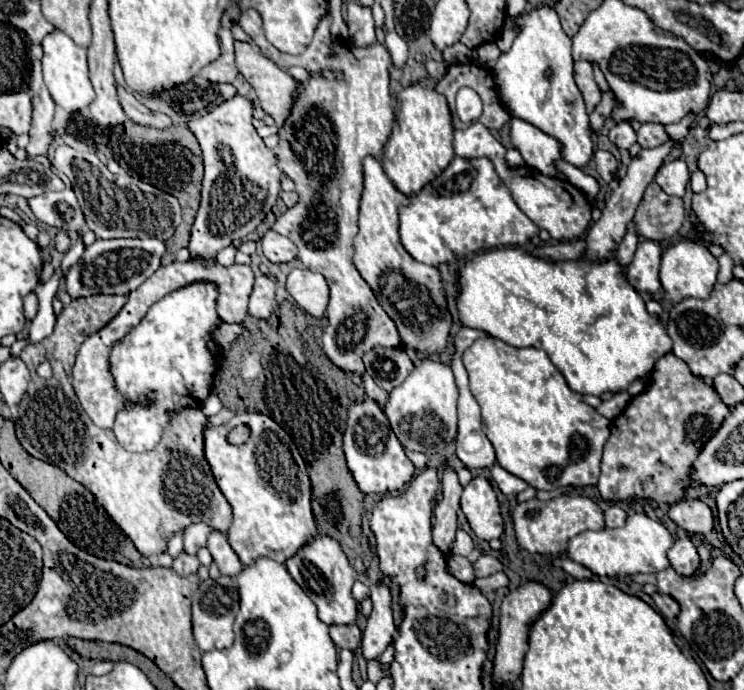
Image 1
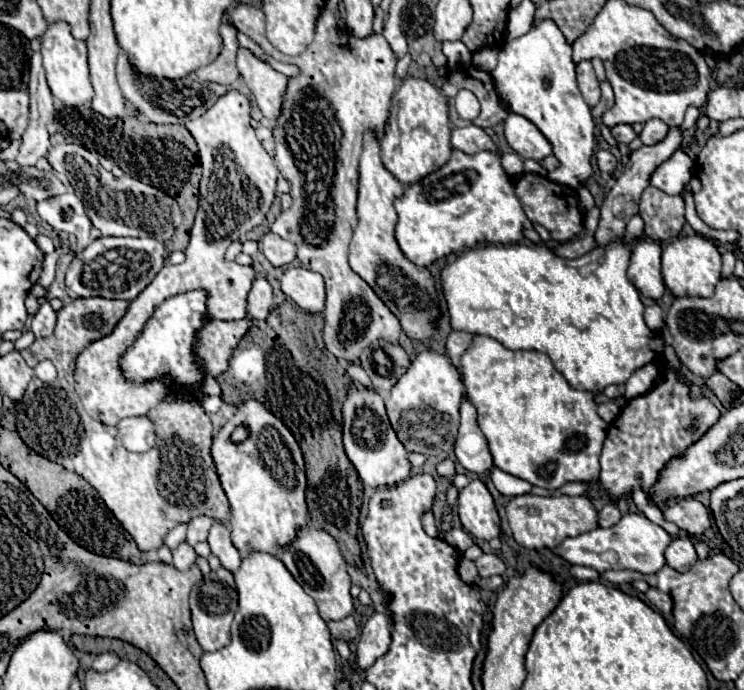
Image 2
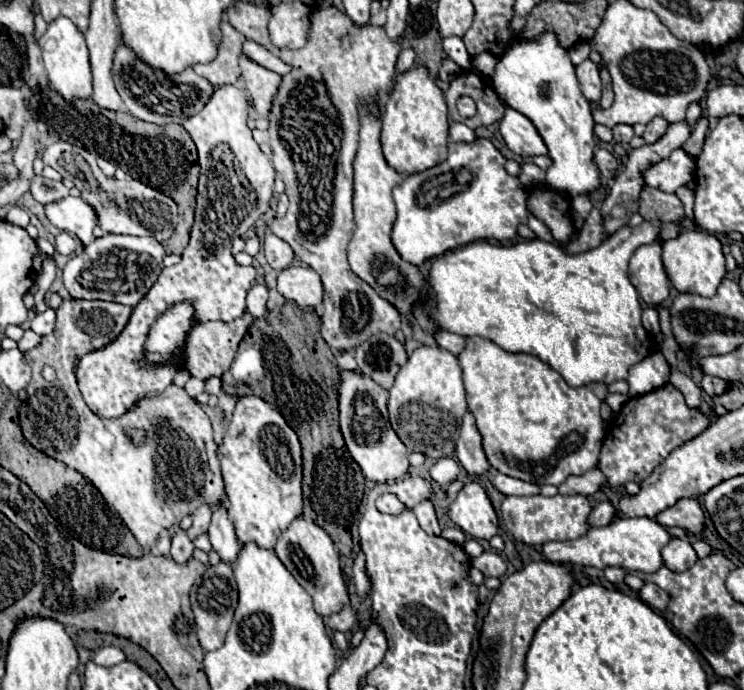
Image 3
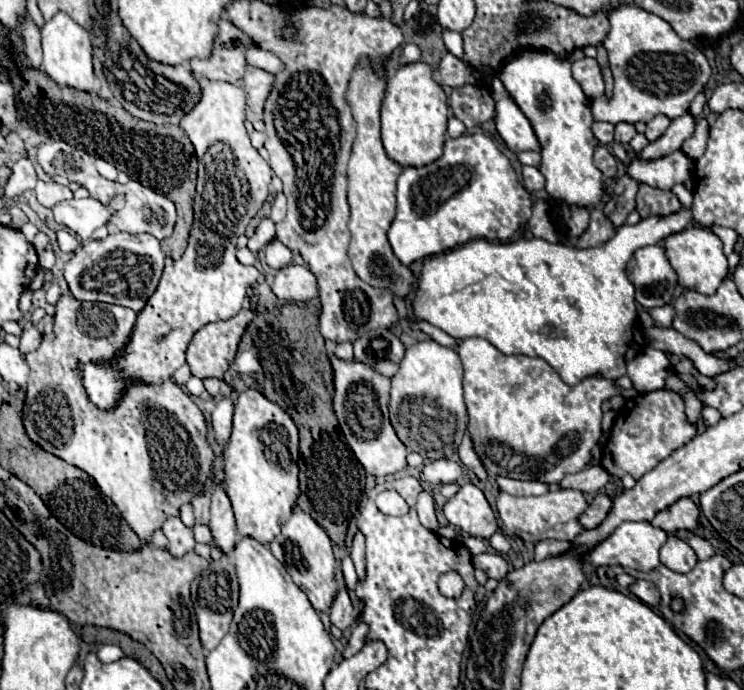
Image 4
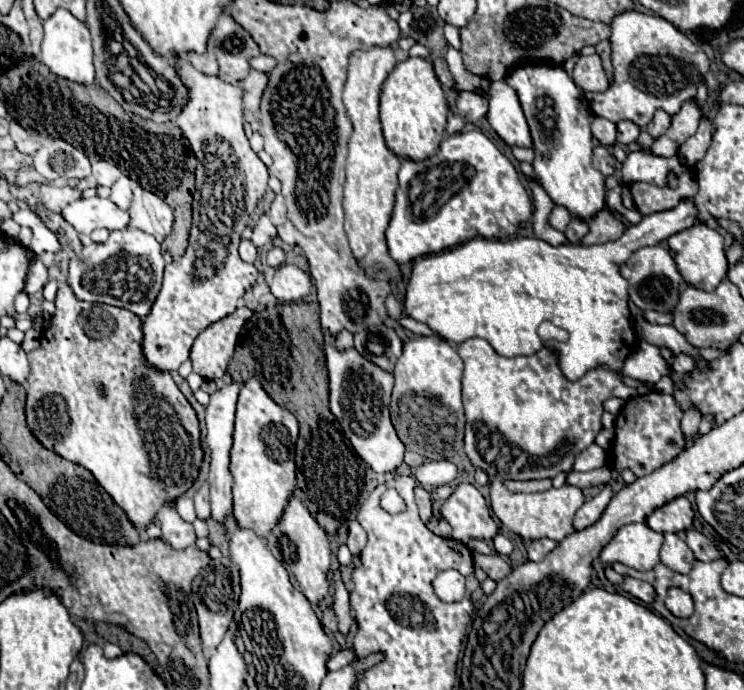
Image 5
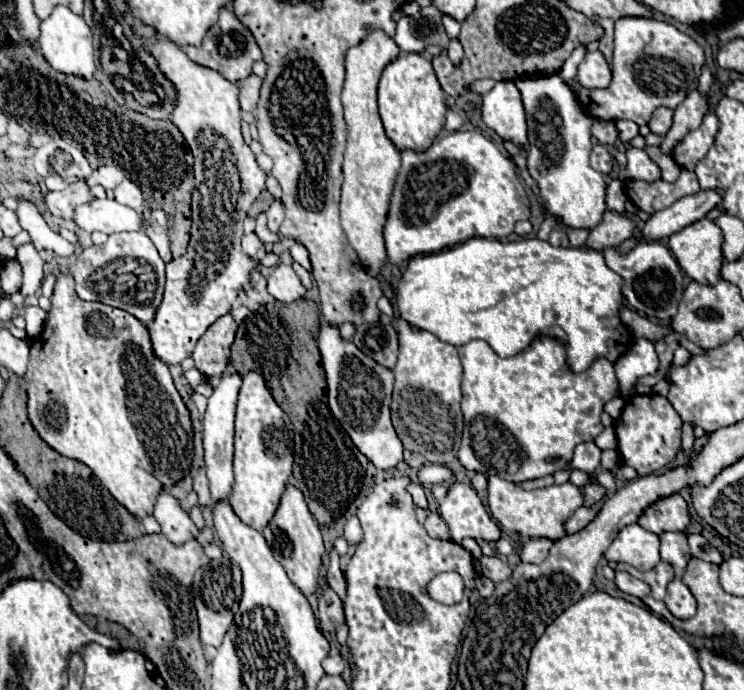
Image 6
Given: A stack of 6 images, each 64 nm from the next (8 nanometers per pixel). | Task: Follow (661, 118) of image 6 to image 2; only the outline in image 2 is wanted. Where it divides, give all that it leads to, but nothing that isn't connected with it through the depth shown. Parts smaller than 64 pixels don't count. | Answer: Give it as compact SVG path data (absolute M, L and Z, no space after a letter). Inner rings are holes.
M652 118L652 120L648 120L648 122L644 124L644 130L642 130L642 134L640 134L640 140L642 140L644 144L656 144L656 142L660 142L666 134L668 134L668 124L664 124L662 120Z

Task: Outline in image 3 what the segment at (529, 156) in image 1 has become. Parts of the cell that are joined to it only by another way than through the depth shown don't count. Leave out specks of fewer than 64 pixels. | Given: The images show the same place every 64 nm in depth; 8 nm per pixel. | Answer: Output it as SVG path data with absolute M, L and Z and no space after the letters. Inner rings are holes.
M510 106L504 108L504 116L500 120L500 134L508 148L518 156L546 154L546 146L534 124L524 114Z

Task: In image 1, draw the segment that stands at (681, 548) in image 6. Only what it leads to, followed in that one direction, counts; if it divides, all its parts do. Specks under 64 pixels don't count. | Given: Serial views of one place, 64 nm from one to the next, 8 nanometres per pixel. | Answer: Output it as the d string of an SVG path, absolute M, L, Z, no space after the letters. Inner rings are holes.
M690 538L674 540L672 548L668 550L668 560L670 560L670 566L682 576L690 576L692 572L698 572L700 568L700 558Z

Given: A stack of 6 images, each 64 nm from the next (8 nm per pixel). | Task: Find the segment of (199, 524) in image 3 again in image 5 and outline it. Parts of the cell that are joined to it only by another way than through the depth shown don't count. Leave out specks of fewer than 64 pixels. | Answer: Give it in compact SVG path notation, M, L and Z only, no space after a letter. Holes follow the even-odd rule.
M206 482L194 494L194 504L196 504L198 518L204 518L206 520L210 516L210 500L208 500L208 484Z

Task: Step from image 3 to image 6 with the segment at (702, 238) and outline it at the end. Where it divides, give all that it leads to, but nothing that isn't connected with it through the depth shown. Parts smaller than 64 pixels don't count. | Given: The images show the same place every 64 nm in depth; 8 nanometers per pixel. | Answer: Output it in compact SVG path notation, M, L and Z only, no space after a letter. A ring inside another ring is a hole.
M702 218L676 234L668 242L682 270L700 284L714 284L720 278L722 266L722 230L710 220Z

